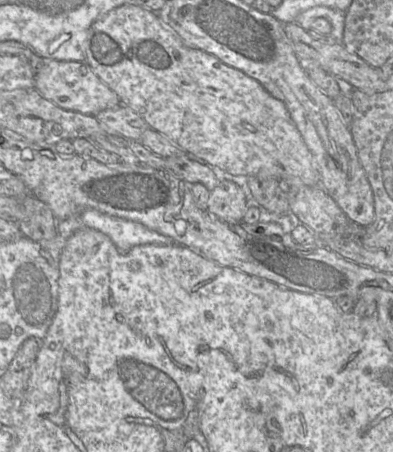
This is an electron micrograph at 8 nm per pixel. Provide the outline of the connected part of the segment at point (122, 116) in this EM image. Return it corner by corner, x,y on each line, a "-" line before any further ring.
123,104
101,111
96,118
107,133
127,140
139,140
150,128
142,117

